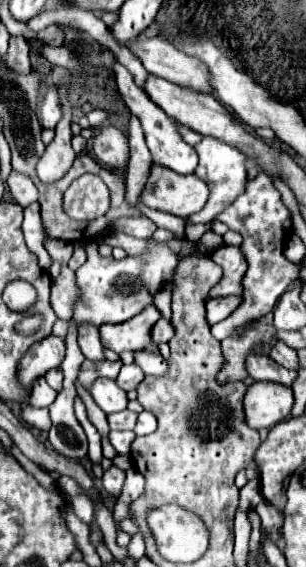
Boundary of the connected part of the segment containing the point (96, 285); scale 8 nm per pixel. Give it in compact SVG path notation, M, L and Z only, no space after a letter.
M149 239L147 243L149 253L143 257L125 257L123 261L101 257L97 243L85 245L87 261L75 271L75 281L81 291L81 297L73 307L75 323L91 323L97 327L103 323L123 323L141 313L153 301L155 291L159 291L165 281L173 279L173 269L179 263L177 255L165 243L159 243L155 239Z

